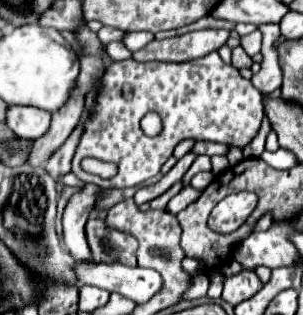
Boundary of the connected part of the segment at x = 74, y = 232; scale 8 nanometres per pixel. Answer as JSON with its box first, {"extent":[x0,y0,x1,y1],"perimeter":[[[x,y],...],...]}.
{"extent":[63,183,105,259],"perimeter":[[[87,183],[79,193],[75,193],[67,201],[67,207],[63,211],[63,235],[65,235],[63,243],[75,259],[91,259],[87,249],[85,225],[91,211],[99,203],[103,191],[105,189],[99,189],[97,185]]]}

